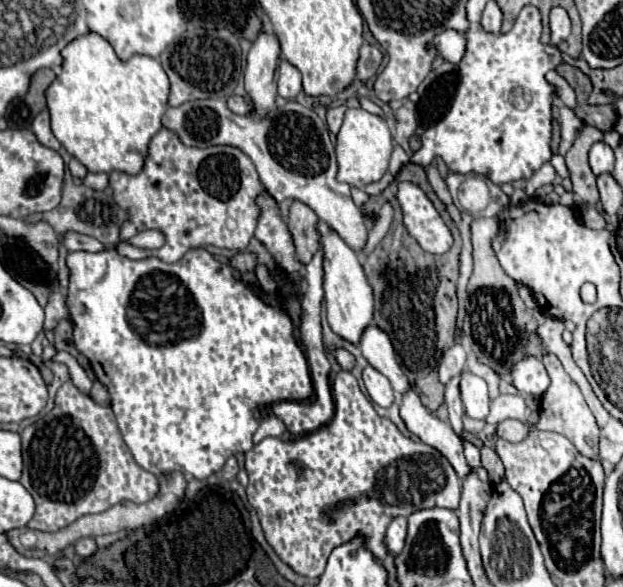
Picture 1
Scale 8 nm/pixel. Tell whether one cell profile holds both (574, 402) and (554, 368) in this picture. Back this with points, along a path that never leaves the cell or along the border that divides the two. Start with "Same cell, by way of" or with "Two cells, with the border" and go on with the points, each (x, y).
Same cell, by way of (560, 387)

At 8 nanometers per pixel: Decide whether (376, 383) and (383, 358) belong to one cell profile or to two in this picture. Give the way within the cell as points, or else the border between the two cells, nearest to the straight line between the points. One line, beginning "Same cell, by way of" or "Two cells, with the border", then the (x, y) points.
Two cells, with the border (369, 365), (373, 366), (375, 370), (378, 370), (389, 380), (394, 393), (398, 397)

